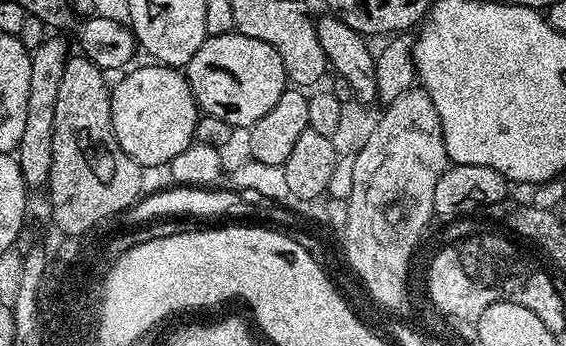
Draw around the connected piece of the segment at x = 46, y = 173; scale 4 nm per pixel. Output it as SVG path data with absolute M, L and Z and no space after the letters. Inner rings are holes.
M60 35L49 36L40 47L31 50L29 67L31 82L28 87L27 118L24 130L16 150L18 166L29 190L45 188L50 180L52 163L52 123L55 122L57 92L60 89L61 76L70 56L67 43Z

